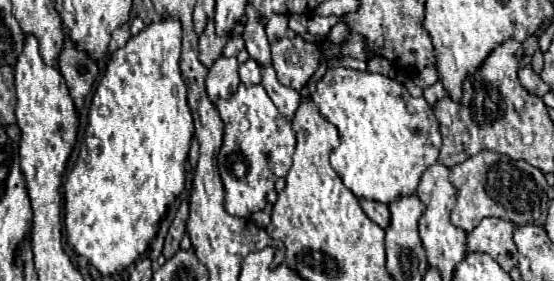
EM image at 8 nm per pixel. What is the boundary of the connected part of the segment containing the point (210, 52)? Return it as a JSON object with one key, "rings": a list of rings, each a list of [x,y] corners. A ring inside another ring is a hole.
{"rings":[[[214,22],[206,24],[206,30],[200,34],[200,62],[210,68],[222,54],[222,48],[226,44],[226,36],[218,38],[214,32]]]}

